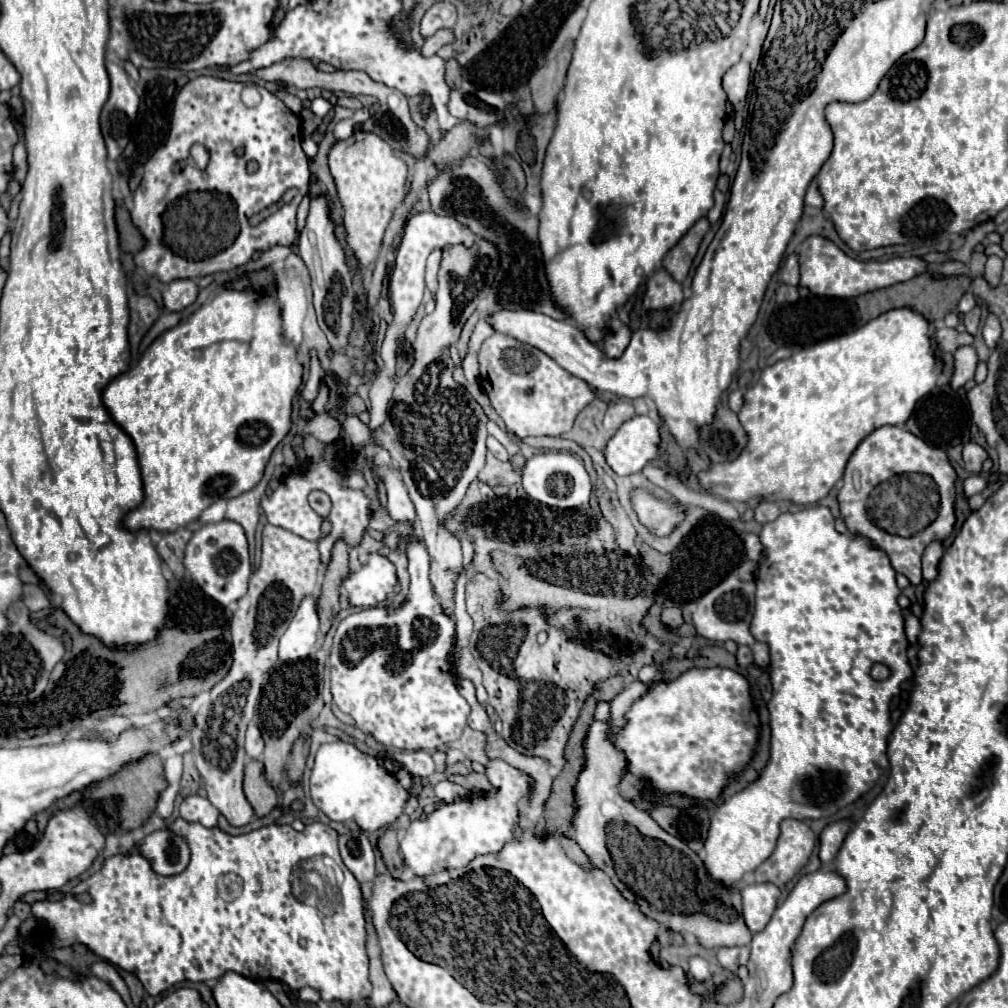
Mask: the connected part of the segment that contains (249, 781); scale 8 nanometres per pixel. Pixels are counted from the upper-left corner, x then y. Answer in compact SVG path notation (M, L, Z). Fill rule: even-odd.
M249 760L245 766L245 782L243 790L257 816L269 814L277 806L277 790L269 784L265 776L265 768L259 760Z

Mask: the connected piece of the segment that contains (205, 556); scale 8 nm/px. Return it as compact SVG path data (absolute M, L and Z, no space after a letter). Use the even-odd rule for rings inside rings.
M221 520L215 524L203 524L201 528L197 528L191 540L187 542L183 564L191 580L209 598L213 598L221 606L229 606L231 602L237 602L247 592L247 582L251 576L249 546L241 524L233 520Z

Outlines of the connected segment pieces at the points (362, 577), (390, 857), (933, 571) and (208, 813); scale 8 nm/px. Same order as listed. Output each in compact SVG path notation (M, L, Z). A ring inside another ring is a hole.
M361 554L359 560L365 566L359 572L351 572L343 582L343 588L349 594L351 606L371 608L385 600L393 590L397 584L397 572L395 566L381 554Z
M387 828L387 832L379 838L379 850L381 850L383 860L387 862L387 866L403 866L395 828Z
M933 542L923 554L923 578L927 582L933 582L939 576L939 562L943 558L943 544Z
M187 796L179 806L181 818L187 822L199 822L207 828L217 826L219 812L215 812L213 804L203 796Z

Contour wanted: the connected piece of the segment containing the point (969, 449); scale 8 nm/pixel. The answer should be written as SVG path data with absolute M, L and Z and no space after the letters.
M965 444L963 448L963 460L965 460L965 470L971 472L971 474L979 474L981 468L983 468L983 462L989 458L987 450L979 444Z

